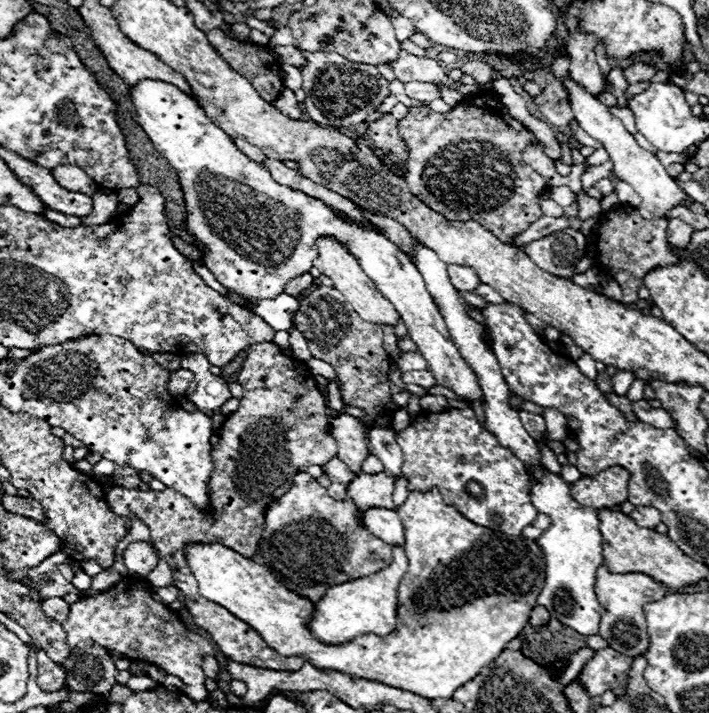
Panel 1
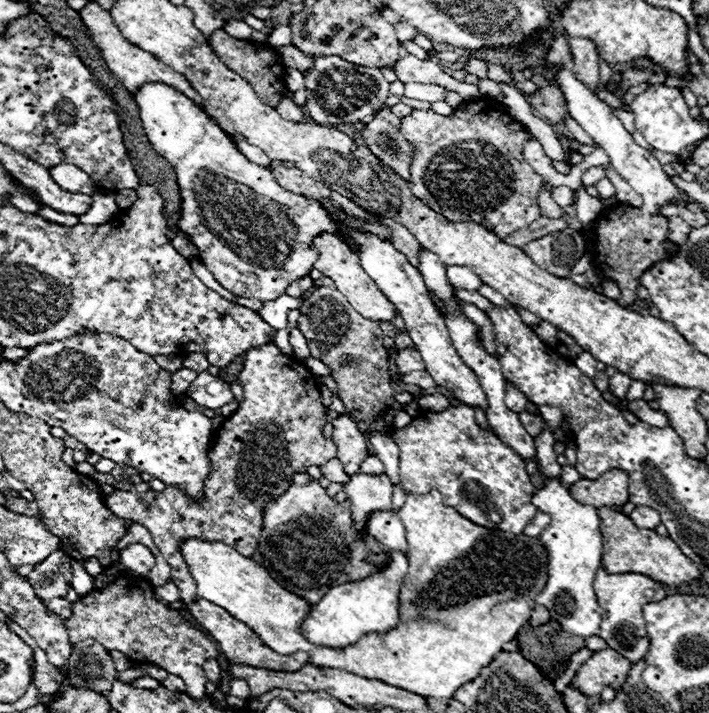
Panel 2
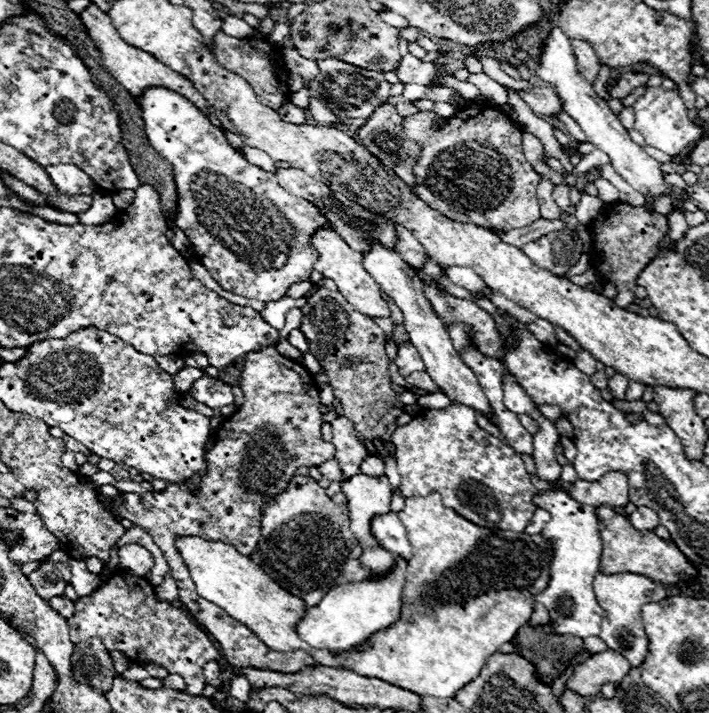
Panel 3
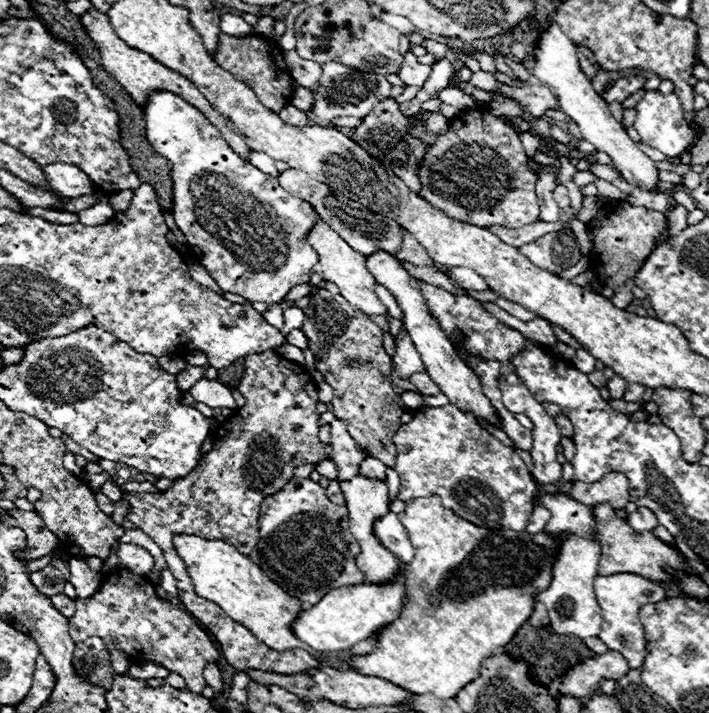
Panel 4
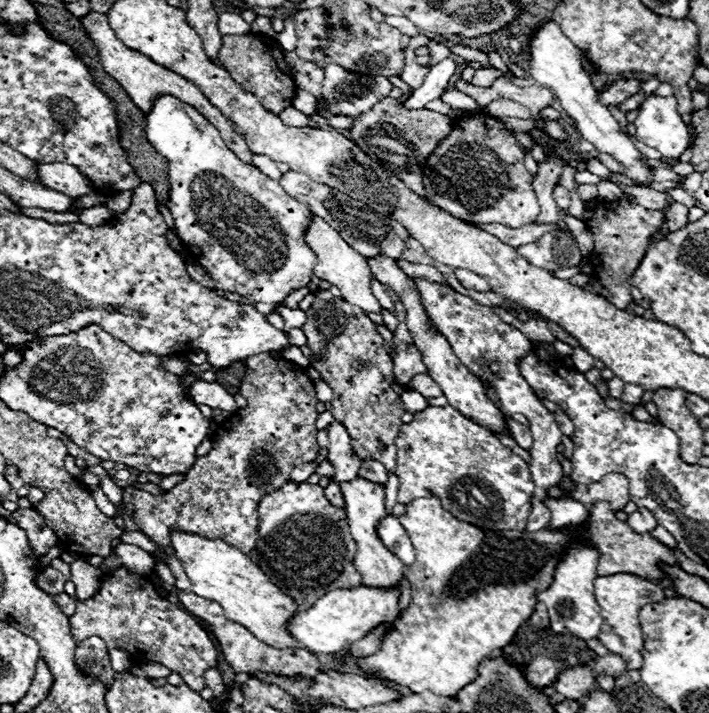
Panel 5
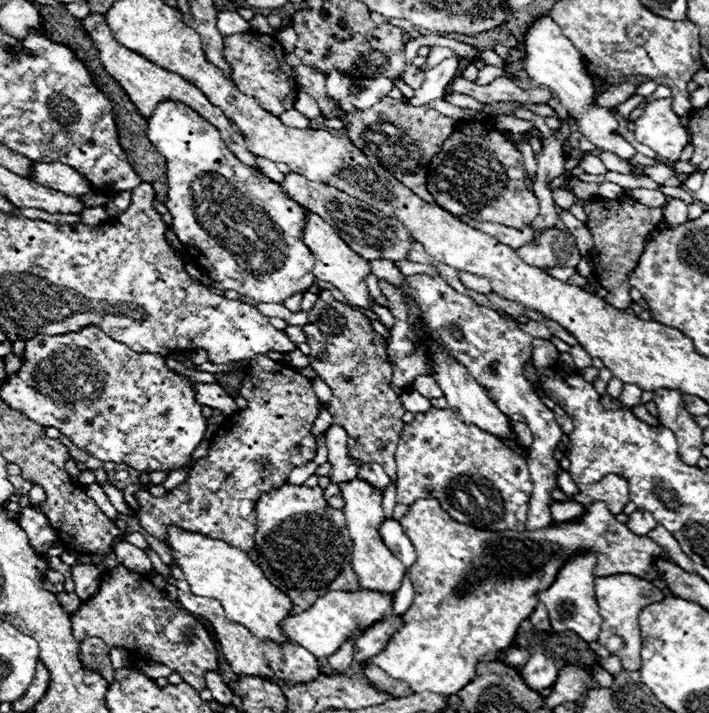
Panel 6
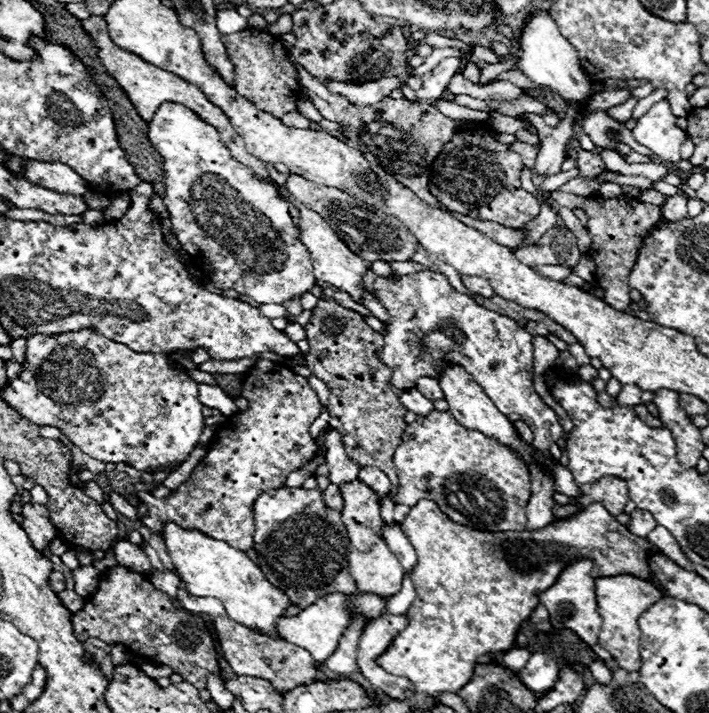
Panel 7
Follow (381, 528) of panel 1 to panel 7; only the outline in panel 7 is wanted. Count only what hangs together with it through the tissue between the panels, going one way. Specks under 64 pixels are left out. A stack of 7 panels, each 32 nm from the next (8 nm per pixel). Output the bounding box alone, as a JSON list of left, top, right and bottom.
[384,524,416,574]

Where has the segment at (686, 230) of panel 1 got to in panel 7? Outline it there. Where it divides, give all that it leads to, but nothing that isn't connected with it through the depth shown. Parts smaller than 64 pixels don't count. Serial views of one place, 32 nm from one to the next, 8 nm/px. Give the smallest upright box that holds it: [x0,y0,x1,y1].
[662,194,688,220]

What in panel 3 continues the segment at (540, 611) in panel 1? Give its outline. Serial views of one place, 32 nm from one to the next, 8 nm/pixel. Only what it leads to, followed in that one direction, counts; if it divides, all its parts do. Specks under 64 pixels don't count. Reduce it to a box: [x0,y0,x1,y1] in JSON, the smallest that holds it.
[530,604,550,626]

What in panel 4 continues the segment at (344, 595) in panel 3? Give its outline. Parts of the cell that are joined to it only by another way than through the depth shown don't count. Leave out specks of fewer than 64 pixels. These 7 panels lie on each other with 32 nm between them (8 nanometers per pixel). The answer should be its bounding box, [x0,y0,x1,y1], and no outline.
[292,572,404,652]

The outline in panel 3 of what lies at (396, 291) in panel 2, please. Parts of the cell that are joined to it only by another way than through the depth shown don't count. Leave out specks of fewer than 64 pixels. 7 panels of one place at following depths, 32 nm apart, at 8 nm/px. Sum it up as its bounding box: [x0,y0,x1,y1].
[364,242,492,418]

